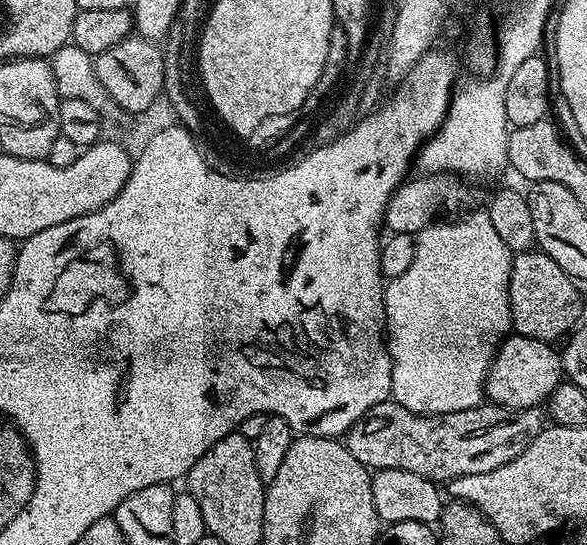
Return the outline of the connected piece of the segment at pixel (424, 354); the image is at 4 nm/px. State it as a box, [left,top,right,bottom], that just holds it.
[384,210,514,416]

